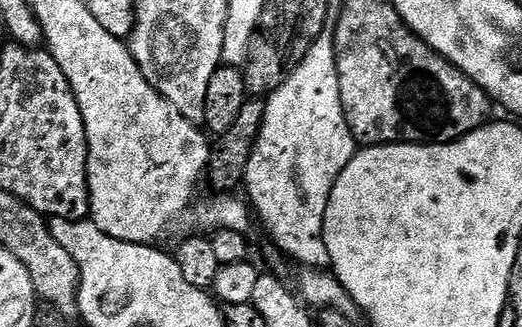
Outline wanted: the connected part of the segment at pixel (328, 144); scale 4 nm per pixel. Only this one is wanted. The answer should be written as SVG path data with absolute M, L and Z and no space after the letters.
M324 31L316 41L311 44L309 51L305 55L305 59L301 59L298 67L288 75L285 83L280 87L276 93L270 94L265 101L265 119L263 126L259 132L257 143L253 147L253 155L249 159L249 167L247 168L247 180L245 182L245 190L251 196L249 205L252 210L263 220L265 228L271 232L271 237L275 240L275 245L283 253L288 253L293 260L296 261L296 266L304 269L321 269L326 270L330 266L329 247L325 247L325 235L323 234L323 224L325 223L325 207L329 203L329 195L333 191L333 187L337 183L337 179L341 175L341 171L345 171L345 167L357 152L357 142L355 136L349 131L347 120L343 114L341 107L341 87L337 79L337 59L335 58L335 35L334 32Z

